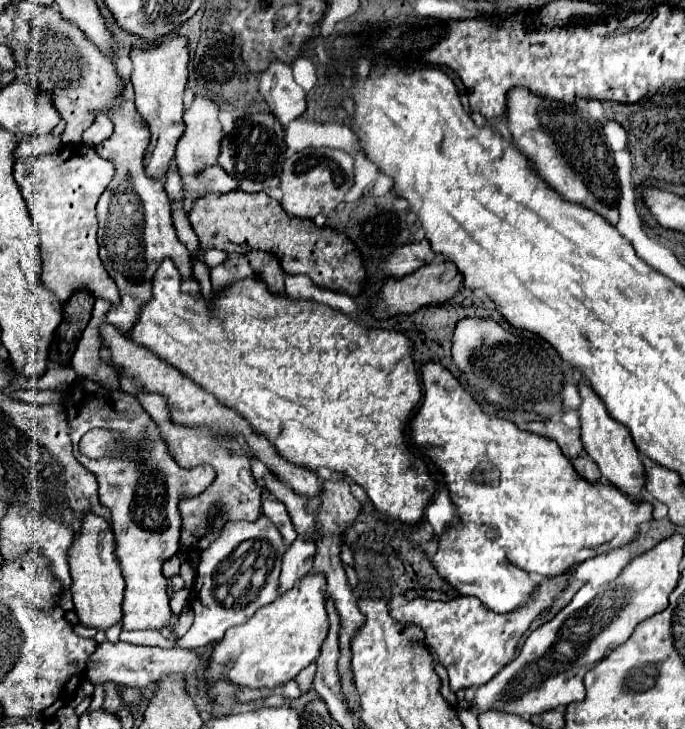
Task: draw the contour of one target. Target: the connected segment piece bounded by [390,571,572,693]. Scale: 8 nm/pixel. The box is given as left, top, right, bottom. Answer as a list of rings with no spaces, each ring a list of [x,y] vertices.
[[[568,571],[566,575],[560,577],[558,585],[554,585],[552,581],[542,581],[540,583],[540,591],[536,591],[536,599],[532,603],[528,603],[528,607],[522,607],[520,611],[514,611],[514,613],[494,613],[490,611],[478,597],[456,597],[452,601],[430,601],[430,599],[422,599],[422,597],[416,597],[412,601],[408,601],[406,605],[402,607],[396,607],[396,609],[390,609],[390,615],[396,623],[402,623],[402,625],[416,625],[424,631],[424,645],[432,651],[436,651],[440,663],[448,669],[448,677],[450,677],[450,689],[456,693],[458,689],[476,689],[484,683],[488,683],[502,667],[506,667],[512,659],[514,659],[514,653],[516,653],[516,647],[522,639],[522,635],[528,631],[530,623],[534,621],[534,617],[546,609],[552,599],[562,591],[562,587],[566,585],[566,577],[570,575],[572,571]]]

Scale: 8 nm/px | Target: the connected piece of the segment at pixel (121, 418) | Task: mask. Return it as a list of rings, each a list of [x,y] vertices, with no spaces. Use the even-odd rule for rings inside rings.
[[[102,393],[102,399],[92,397],[84,401],[84,395],[68,395],[66,413],[70,435],[74,443],[74,457],[96,475],[100,503],[112,511],[112,531],[116,541],[116,559],[120,561],[122,577],[126,581],[124,591],[124,631],[162,631],[170,625],[172,609],[168,597],[168,581],[162,575],[162,563],[168,561],[180,549],[180,527],[182,517],[178,503],[186,497],[200,495],[214,479],[212,467],[182,469],[170,455],[164,443],[160,443],[158,427],[150,415],[142,409],[138,399],[128,393]],[[106,427],[120,431],[132,443],[136,443],[138,457],[120,459],[104,457],[90,459],[82,457],[78,441],[92,429]]]

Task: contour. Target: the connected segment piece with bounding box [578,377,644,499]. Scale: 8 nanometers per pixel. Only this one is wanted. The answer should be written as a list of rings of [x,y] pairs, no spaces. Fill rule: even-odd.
[[[584,377],[578,381],[578,391],[580,391],[580,397],[582,397],[578,413],[580,413],[584,451],[594,459],[594,463],[598,465],[604,479],[608,479],[612,485],[622,489],[626,495],[630,495],[634,499],[642,499],[644,467],[642,467],[640,453],[636,449],[636,445],[632,443],[630,431],[608,415],[602,399],[592,391],[592,387],[588,385],[588,381]]]

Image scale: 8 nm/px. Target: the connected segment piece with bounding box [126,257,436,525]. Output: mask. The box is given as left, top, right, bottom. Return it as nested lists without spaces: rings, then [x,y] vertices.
[[[166,257],[154,273],[152,299],[142,305],[138,321],[134,323],[134,327],[130,329],[130,333],[126,337],[132,339],[138,345],[150,349],[154,355],[158,355],[160,359],[164,359],[166,363],[170,363],[172,367],[176,367],[178,371],[188,375],[192,381],[196,381],[196,385],[200,385],[204,391],[212,393],[222,405],[240,413],[250,423],[250,427],[254,431],[258,431],[262,437],[266,437],[276,447],[276,451],[282,459],[288,459],[290,463],[296,463],[296,465],[312,469],[312,471],[318,471],[318,469],[326,467],[332,473],[340,473],[340,475],[348,477],[350,481],[358,483],[368,493],[376,511],[380,511],[382,515],[392,517],[392,519],[400,519],[402,523],[408,523],[408,525],[418,523],[424,515],[426,505],[430,503],[430,499],[436,493],[436,481],[428,473],[426,461],[422,457],[414,455],[408,449],[408,443],[406,443],[406,437],[404,437],[406,421],[408,421],[412,409],[422,399],[422,387],[420,387],[418,373],[416,373],[416,363],[414,363],[414,343],[402,331],[366,329],[354,317],[350,317],[350,315],[346,315],[338,309],[332,309],[324,303],[318,303],[314,299],[294,299],[294,297],[288,297],[288,295],[272,293],[268,289],[266,281],[262,277],[256,277],[256,275],[240,279],[240,281],[232,283],[230,287],[224,287],[222,291],[214,291],[210,301],[206,301],[204,295],[194,297],[190,293],[184,293],[182,283],[184,283],[184,277],[180,275],[178,267]]]

